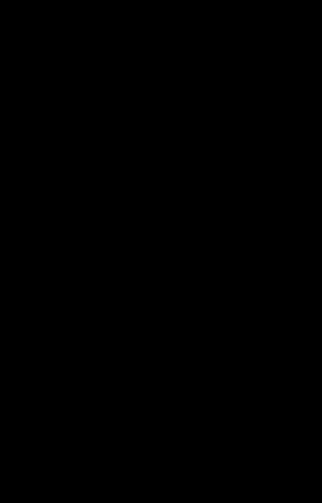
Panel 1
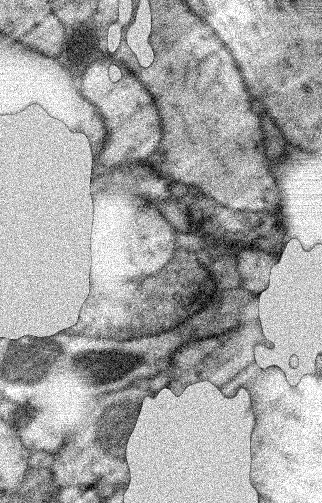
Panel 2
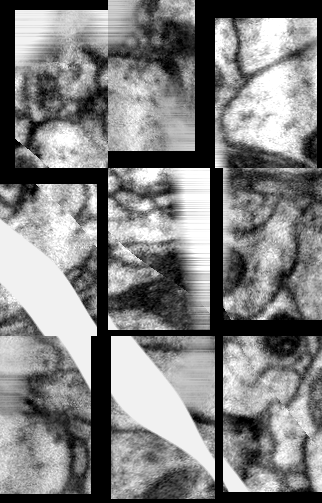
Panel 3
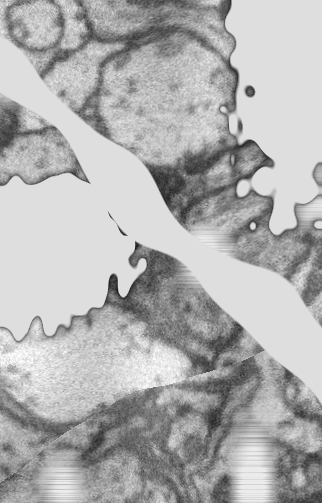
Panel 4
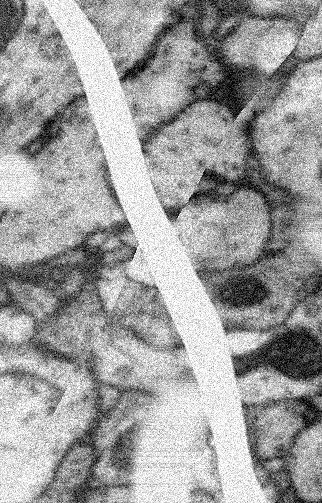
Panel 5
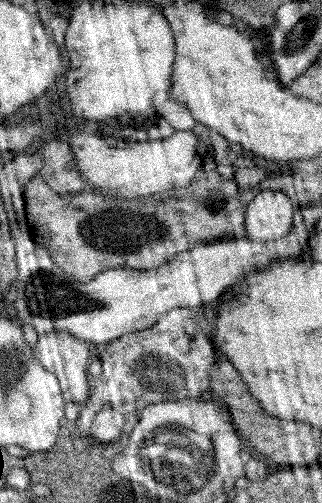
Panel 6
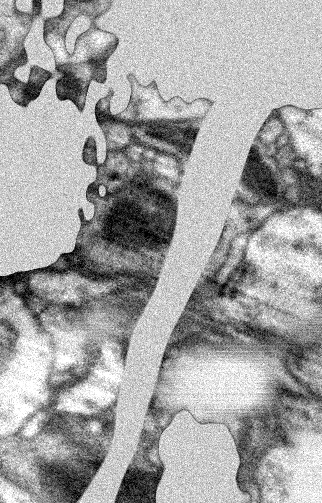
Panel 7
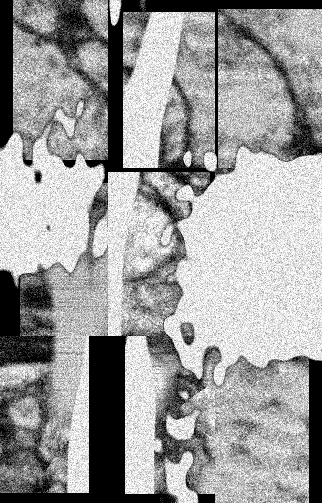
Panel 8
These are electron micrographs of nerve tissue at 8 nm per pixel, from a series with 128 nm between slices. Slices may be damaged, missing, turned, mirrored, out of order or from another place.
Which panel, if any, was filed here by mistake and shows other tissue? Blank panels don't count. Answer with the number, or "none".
none

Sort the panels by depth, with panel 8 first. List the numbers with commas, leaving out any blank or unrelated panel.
8, 2, 5, 6, 3, 7, 4

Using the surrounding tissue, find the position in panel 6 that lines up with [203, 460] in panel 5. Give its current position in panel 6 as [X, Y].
[107, 389]

